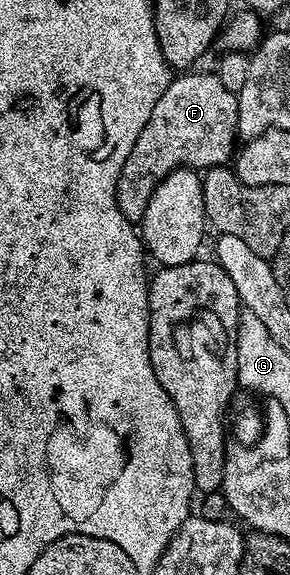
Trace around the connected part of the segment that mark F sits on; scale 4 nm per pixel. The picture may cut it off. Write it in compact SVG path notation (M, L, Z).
M199 70L172 78L157 105L153 105L153 113L149 113L149 121L145 121L145 129L141 129L129 157L125 157L125 165L121 165L115 190L117 209L131 223L142 224L145 205L149 205L153 189L161 185L166 175L182 166L206 169L226 164L236 150L238 94L225 89L218 74Z

